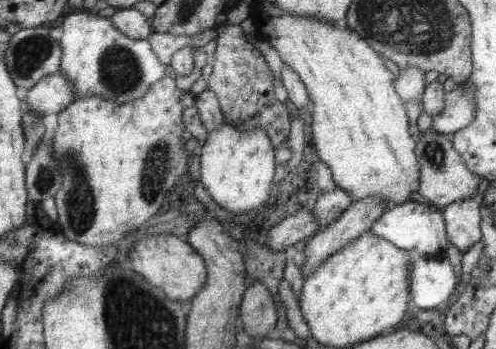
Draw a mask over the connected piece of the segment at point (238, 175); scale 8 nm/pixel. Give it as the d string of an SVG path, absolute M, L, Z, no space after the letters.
M223 121L206 135L205 144L197 150L199 179L217 207L233 214L260 210L269 199L269 187L275 165L274 149L265 131L259 128L237 131Z

